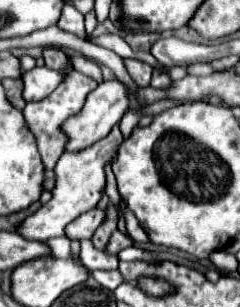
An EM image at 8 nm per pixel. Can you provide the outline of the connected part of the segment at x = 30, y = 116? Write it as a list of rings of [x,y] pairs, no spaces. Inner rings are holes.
[[[45,48],[43,52],[43,58],[45,58],[45,66],[51,68],[51,70],[57,70],[57,72],[65,72],[65,78],[63,82],[43,100],[39,102],[31,102],[23,108],[23,116],[25,116],[25,122],[31,130],[31,134],[35,136],[35,142],[37,142],[37,148],[41,152],[41,160],[43,160],[43,166],[45,166],[45,186],[49,186],[53,182],[53,166],[55,166],[55,160],[59,160],[59,156],[63,154],[63,144],[65,144],[65,136],[61,132],[61,122],[67,120],[67,116],[79,112],[79,108],[83,108],[85,104],[85,98],[87,94],[97,86],[97,82],[81,72],[77,72],[69,60],[69,56],[61,50],[61,48]]]

